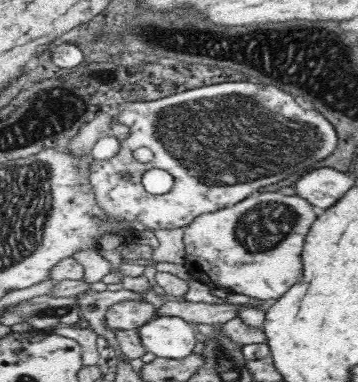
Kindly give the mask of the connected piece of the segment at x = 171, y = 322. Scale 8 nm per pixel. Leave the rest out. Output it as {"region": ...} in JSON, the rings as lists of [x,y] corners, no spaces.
{"region":[[[158,316],[137,329],[145,350],[161,358],[185,358],[200,339],[195,325],[179,316]]]}

